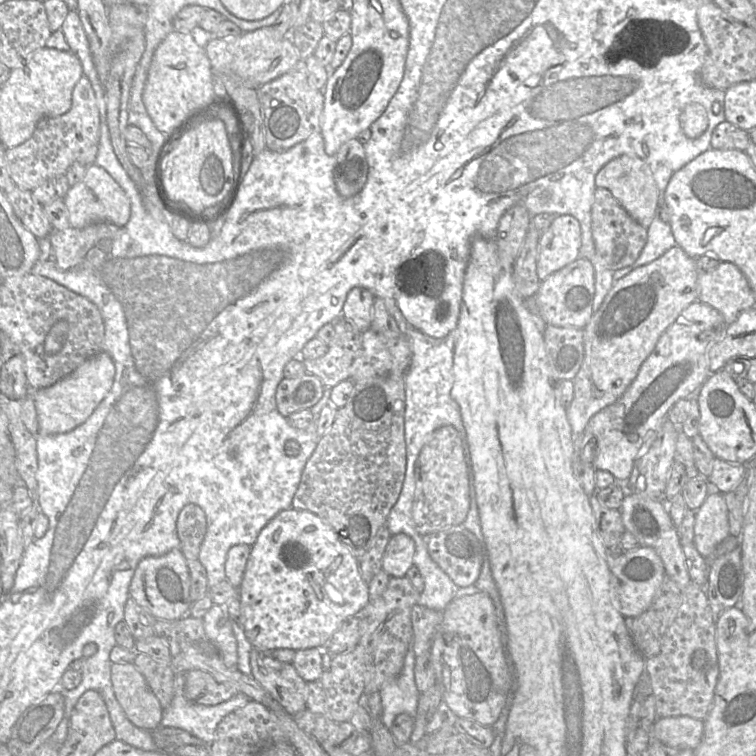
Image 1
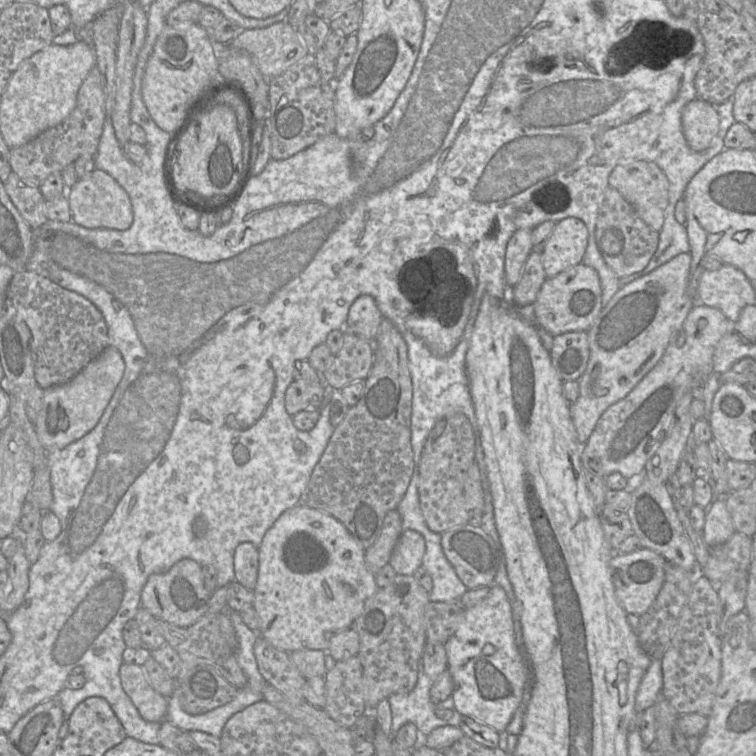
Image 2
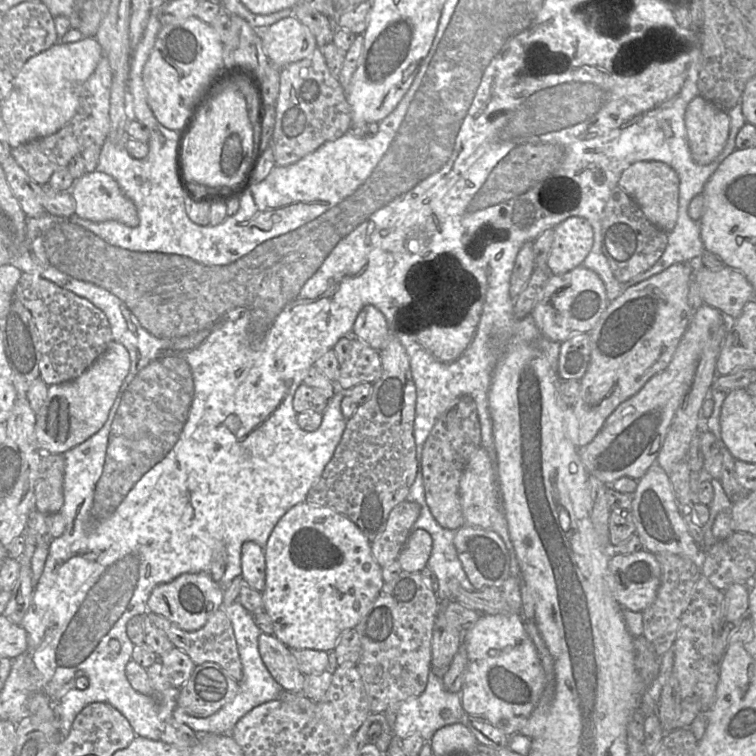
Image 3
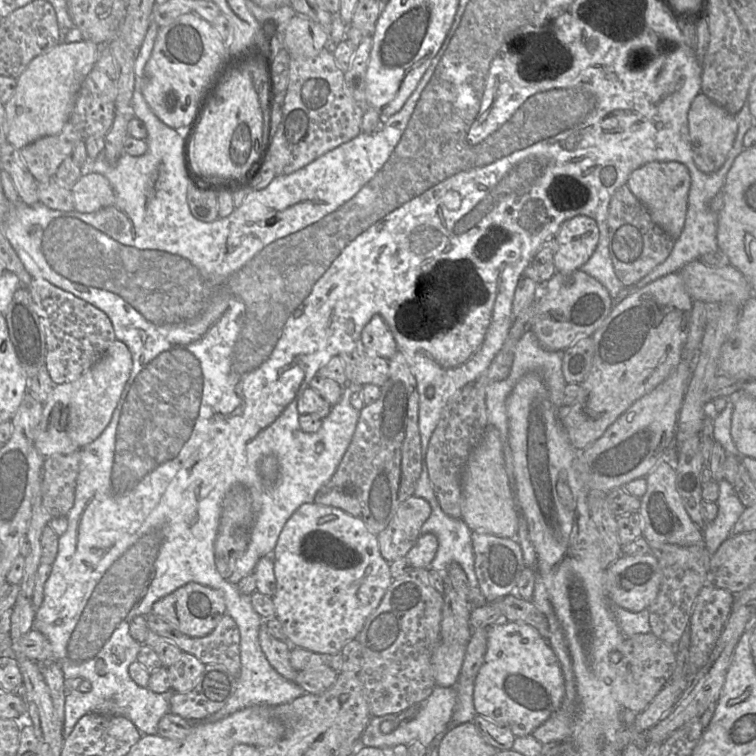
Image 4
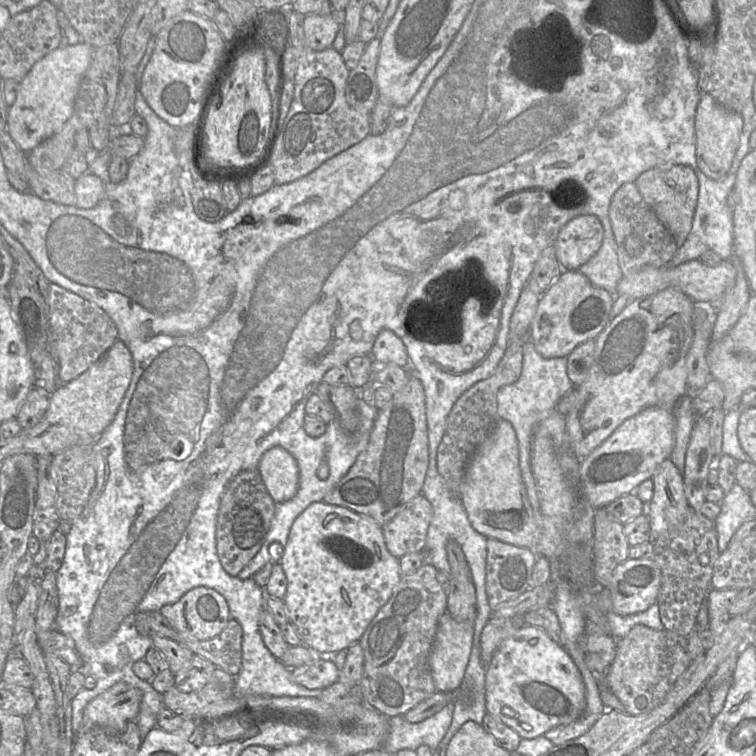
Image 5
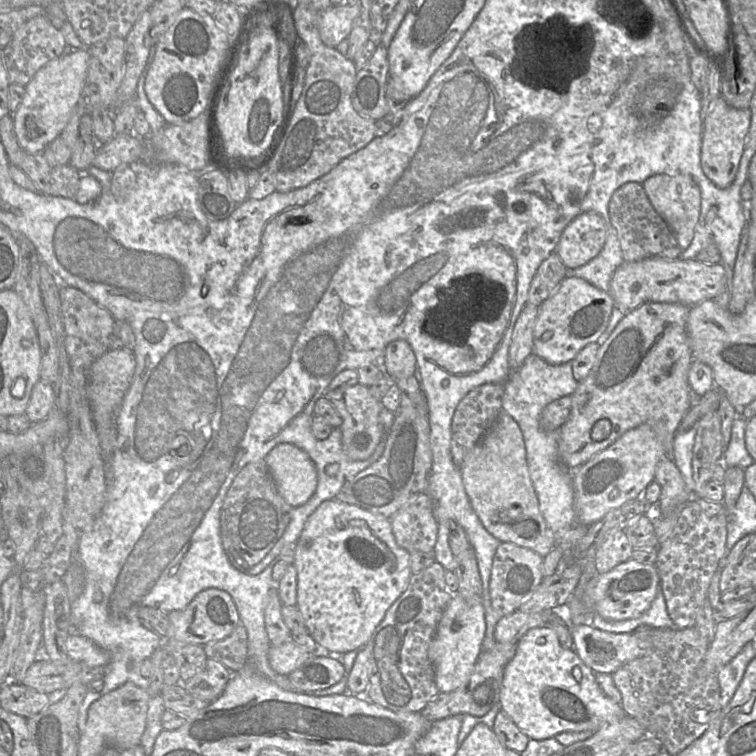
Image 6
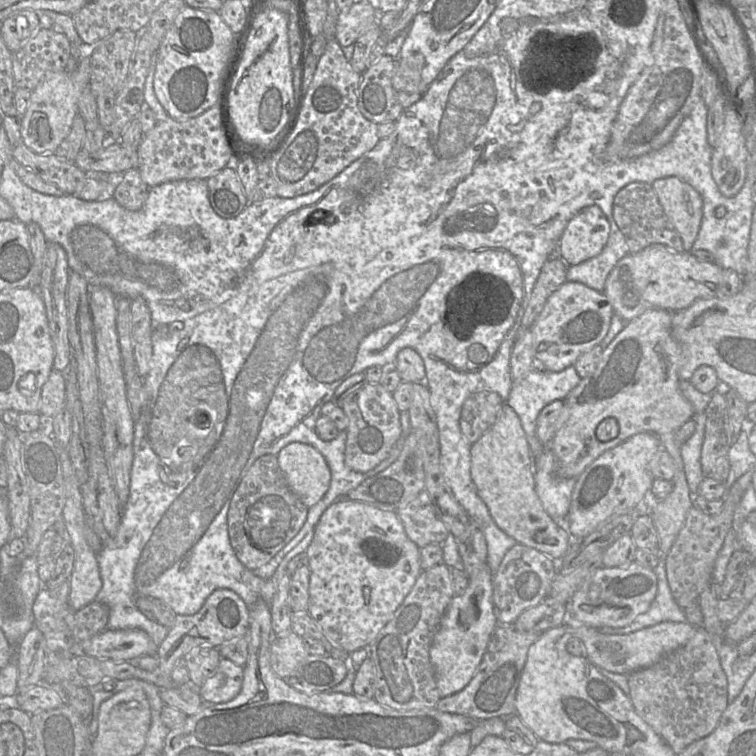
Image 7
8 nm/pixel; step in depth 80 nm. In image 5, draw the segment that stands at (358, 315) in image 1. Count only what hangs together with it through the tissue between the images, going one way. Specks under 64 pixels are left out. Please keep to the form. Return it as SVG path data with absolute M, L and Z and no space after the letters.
M382 330L375 339L370 356L373 360L409 368L410 358L401 339L391 330Z

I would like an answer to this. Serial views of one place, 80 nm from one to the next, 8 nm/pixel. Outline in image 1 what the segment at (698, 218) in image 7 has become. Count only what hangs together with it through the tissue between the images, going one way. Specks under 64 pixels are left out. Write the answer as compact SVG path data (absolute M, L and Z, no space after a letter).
M622 155L605 164L595 177L598 188L608 189L622 207L643 227L648 228L659 206L659 189L650 166L642 159Z

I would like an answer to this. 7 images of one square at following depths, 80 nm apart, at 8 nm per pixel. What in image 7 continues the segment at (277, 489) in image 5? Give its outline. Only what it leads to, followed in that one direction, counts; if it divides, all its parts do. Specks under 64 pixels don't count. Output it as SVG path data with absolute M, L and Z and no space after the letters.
M292 442L277 454L291 491L308 508L317 504L330 486L331 471L324 456L309 444Z

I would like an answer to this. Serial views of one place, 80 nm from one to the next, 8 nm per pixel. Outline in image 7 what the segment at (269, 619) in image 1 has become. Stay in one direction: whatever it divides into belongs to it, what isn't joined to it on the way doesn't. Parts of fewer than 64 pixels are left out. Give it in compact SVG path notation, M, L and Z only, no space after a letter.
M347 498L335 501L324 511L305 553L310 569L308 614L332 643L349 654L369 646L391 620L422 572L420 547L409 539L396 512Z

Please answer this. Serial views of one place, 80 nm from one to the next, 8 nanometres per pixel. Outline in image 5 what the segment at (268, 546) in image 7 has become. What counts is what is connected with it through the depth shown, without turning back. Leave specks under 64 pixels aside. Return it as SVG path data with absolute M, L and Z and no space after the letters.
M258 469L243 470L228 483L222 495L217 516L216 548L219 561L230 576L237 576L259 552L271 527L275 507L276 502L268 493Z

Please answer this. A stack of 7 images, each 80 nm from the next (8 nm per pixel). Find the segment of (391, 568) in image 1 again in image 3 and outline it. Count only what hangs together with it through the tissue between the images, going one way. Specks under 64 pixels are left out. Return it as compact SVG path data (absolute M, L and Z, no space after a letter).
M414 529L401 550L397 561L405 572L421 572L432 551L432 537L422 529Z

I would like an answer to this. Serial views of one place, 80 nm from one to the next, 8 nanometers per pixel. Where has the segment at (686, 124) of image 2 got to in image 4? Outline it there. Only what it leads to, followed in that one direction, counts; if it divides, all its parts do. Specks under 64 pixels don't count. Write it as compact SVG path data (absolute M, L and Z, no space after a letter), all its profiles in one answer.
M702 92L693 100L688 112L689 136L695 165L704 173L714 173L725 163L738 132L735 115L713 102Z

